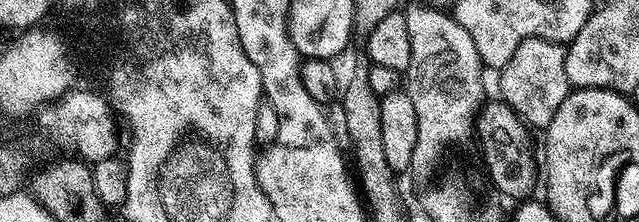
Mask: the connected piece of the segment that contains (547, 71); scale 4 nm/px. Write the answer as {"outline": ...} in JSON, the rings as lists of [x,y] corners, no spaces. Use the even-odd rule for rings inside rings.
{"outline":[[[529,38],[521,42],[521,46],[513,50],[513,58],[509,58],[509,62],[505,62],[505,66],[498,69],[498,95],[532,129],[547,129],[549,122],[553,122],[553,114],[557,106],[561,106],[568,92],[572,91],[565,74],[566,57],[567,49],[564,45],[541,38]]]}

